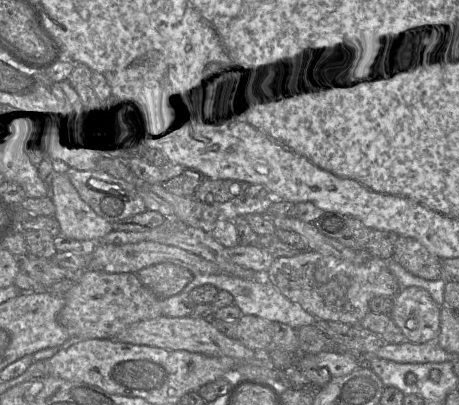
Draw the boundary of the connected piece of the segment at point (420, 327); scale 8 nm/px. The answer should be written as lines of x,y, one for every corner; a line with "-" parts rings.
412,286
401,288
393,297
389,316
406,341
422,344
438,337
441,308
426,290

